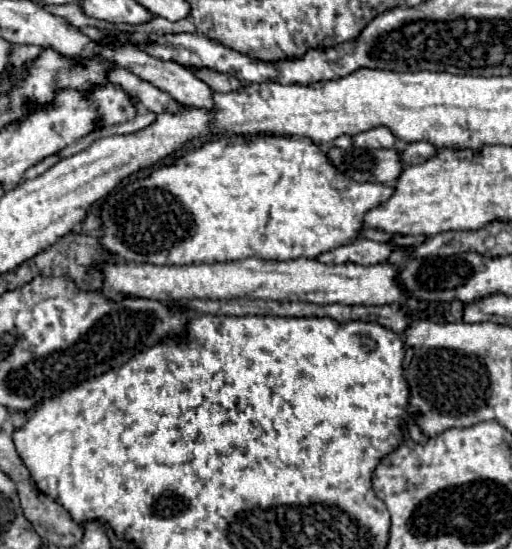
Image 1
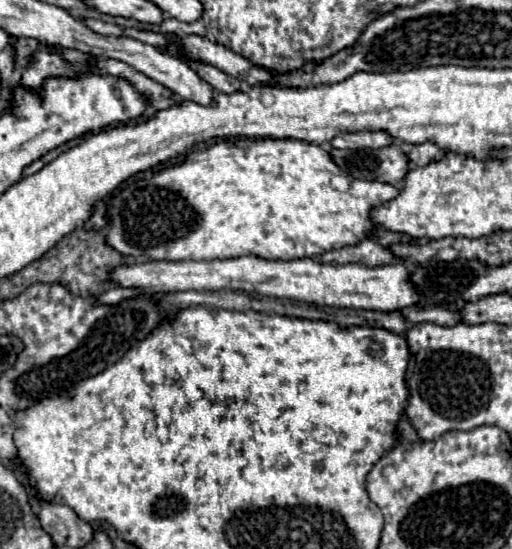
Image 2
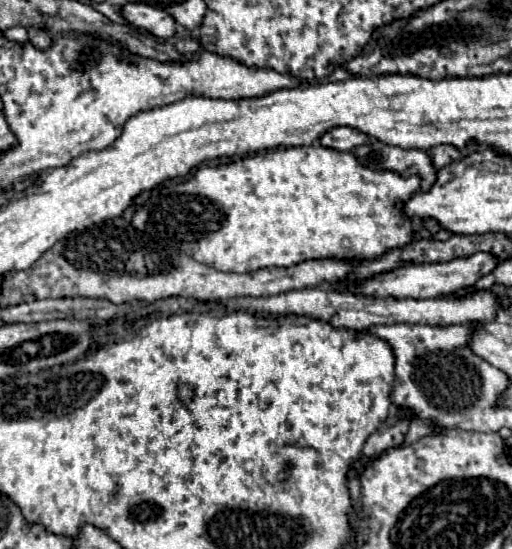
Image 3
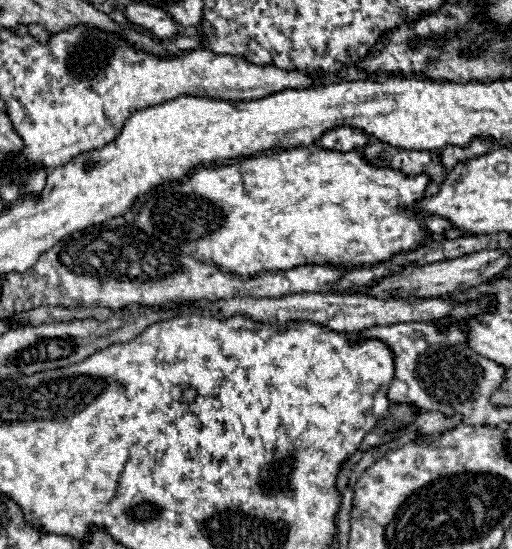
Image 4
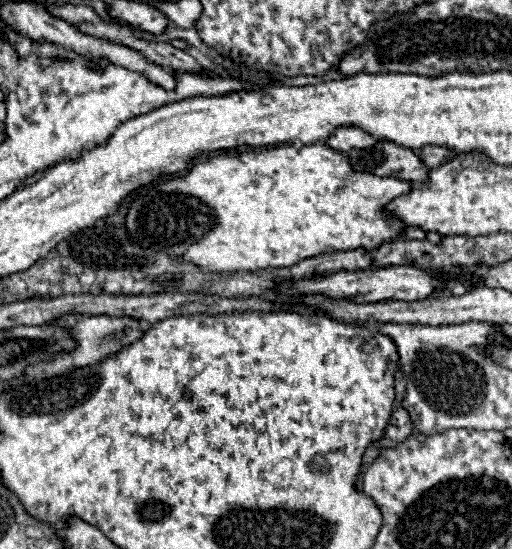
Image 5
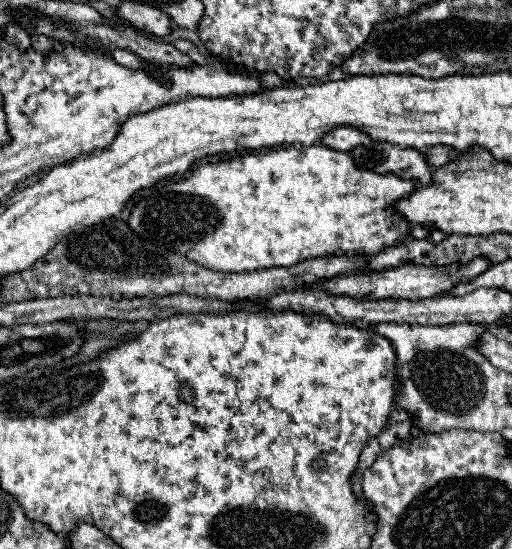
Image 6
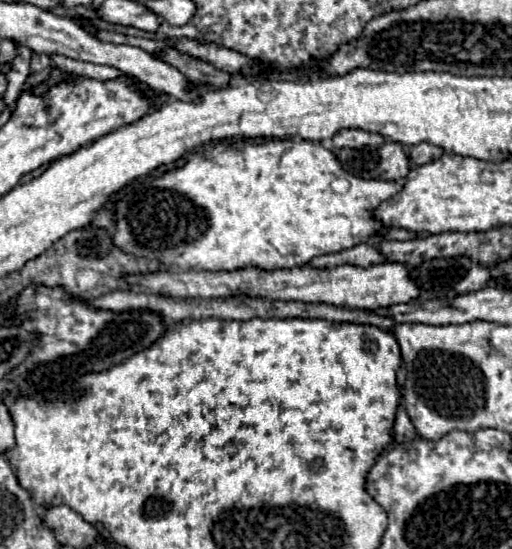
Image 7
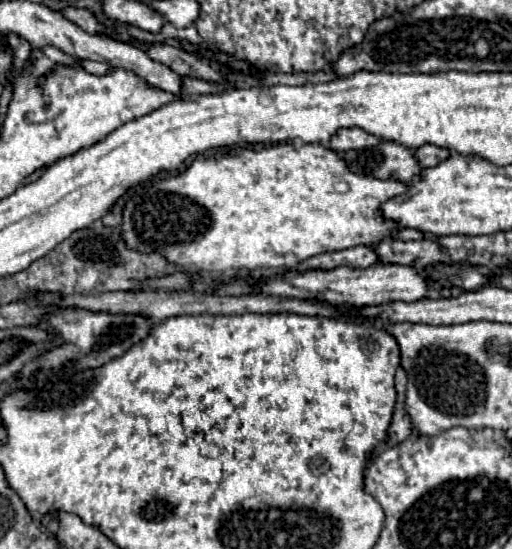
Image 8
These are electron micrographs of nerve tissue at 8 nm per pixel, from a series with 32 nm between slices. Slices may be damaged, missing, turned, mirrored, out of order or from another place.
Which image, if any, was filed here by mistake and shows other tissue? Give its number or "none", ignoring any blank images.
none

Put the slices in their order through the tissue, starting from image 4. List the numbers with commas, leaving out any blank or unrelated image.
4, 3, 6, 5, 8, 7, 2, 1

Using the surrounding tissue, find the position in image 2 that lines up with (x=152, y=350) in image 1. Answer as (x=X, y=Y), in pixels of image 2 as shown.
(x=148, y=344)

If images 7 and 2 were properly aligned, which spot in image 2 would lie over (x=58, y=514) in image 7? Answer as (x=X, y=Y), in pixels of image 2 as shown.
(x=58, y=515)

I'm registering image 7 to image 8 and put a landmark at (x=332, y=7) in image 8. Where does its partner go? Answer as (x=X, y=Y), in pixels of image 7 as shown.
(x=332, y=3)

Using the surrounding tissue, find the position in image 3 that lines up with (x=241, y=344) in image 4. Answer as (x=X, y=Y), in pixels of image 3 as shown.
(x=238, y=342)

